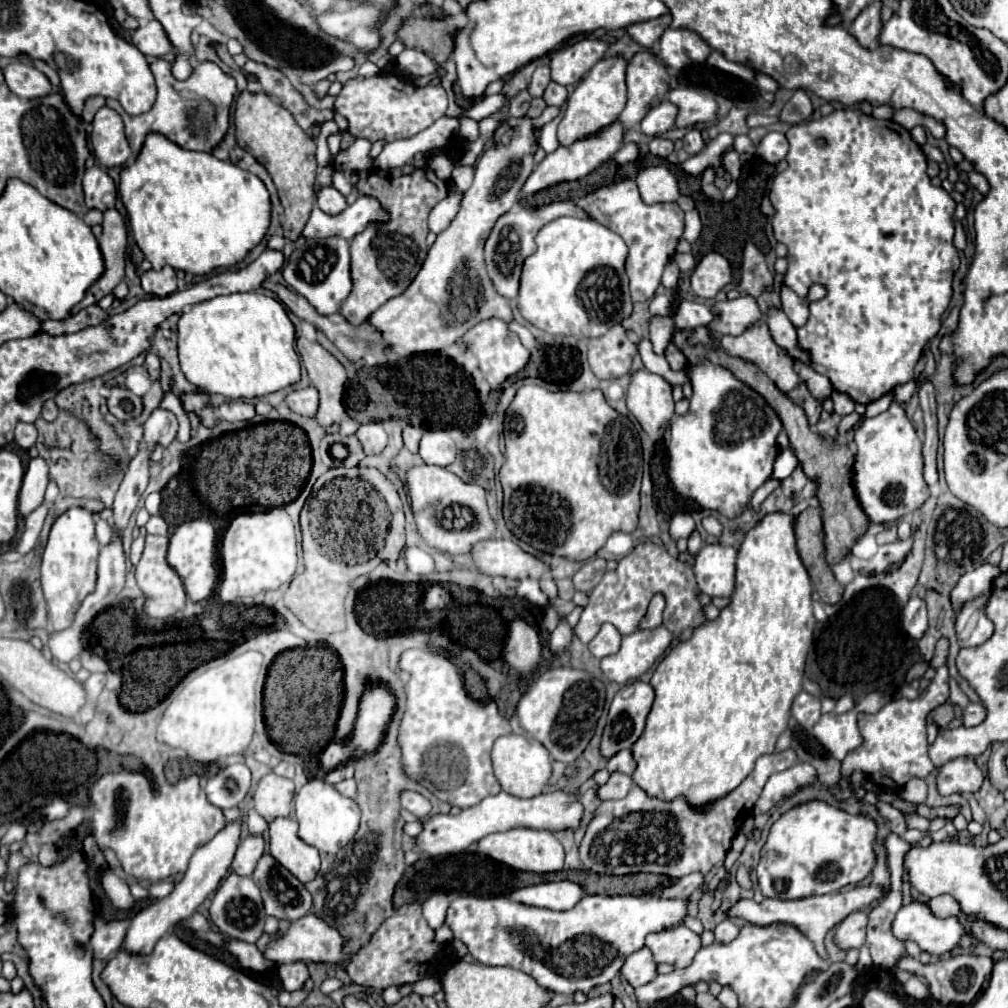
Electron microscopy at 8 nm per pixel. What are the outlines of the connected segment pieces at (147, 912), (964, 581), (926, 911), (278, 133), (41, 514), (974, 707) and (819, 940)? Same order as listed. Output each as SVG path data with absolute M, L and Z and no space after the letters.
M235 819L229 821L225 825L225 829L221 829L207 845L199 847L195 851L195 855L191 857L189 869L185 871L183 879L179 883L175 883L173 891L155 901L153 905L141 909L133 919L131 919L131 927L127 931L127 937L123 941L123 949L129 953L151 953L155 943L169 933L169 929L173 925L177 925L181 919L187 919L195 913L195 909L211 895L217 891L219 883L229 875L229 867L233 861L233 853L237 851L237 841L241 841L241 829L243 829L243 819Z
M983 563L981 567L963 573L961 579L957 581L953 593L951 593L951 605L953 613L965 605L965 601L973 601L973 597L979 597L981 593L987 593L987 569L999 569L999 565Z
M917 901L901 907L895 915L893 935L901 941L915 941L921 951L943 957L959 947L963 925L957 917L937 917L929 905Z
M243 91L235 103L235 141L269 171L285 209L283 237L297 241L313 209L313 185L317 171L315 141L295 123L293 115L287 109L283 109L265 93L249 91Z
M39 507L25 517L23 533L21 533L19 543L17 543L19 553L29 553L35 547L39 533L41 533L41 527L43 527L43 521L45 521L45 515L47 515L47 507Z
M969 703L969 705L963 709L963 725L965 725L965 727L979 725L983 719L985 719L985 709L983 709L983 705L979 705L979 703Z
M863 885L863 887L855 887L851 891L845 893L831 893L831 895L811 895L811 897L803 897L797 901L781 901L781 899L763 899L763 903L757 903L753 899L739 899L735 905L731 905L727 909L729 917L739 917L747 923L753 925L771 925L771 923L791 923L795 927L799 927L817 947L819 955L823 959L827 959L827 949L823 945L823 939L827 935L827 931L841 923L849 913L859 911L859 909L867 909L871 907L873 901L877 901L877 897L881 895L881 889L877 889L875 885Z

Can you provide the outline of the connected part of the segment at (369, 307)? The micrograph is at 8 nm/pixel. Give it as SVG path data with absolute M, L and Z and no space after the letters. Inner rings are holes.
M373 169L355 173L355 187L359 189L359 193L375 197L385 209L385 213L389 213L389 221L375 221L373 225L367 225L365 231L357 233L353 241L349 241L353 289L349 297L341 303L339 313L351 325L361 325L387 299L403 293L413 281L413 277L419 273L429 251L425 243L425 237L429 233L427 215L437 201L447 197L449 187L445 181L435 179L431 169L415 169L411 175L401 177L381 177Z

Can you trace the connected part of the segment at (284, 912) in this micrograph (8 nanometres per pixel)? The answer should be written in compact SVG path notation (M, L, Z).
M263 855L259 859L257 869L253 873L253 881L261 889L267 915L275 919L297 921L311 911L311 893L271 855Z

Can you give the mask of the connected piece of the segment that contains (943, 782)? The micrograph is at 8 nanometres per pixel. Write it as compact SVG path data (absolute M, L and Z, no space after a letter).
M957 757L945 763L937 775L937 789L941 795L975 793L983 783L983 773L973 759Z

